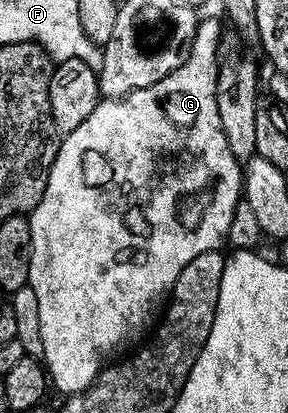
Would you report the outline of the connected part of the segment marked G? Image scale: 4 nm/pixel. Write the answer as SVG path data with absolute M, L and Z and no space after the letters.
M203 18L196 29L192 49L184 65L180 65L180 69L156 81L156 85L146 87L142 91L134 91L125 99L103 98L96 105L96 109L92 109L88 121L83 121L77 129L72 129L72 133L59 142L58 156L48 173L48 185L44 189L44 197L28 216L32 229L32 257L28 286L32 289L32 293L36 293L36 301L40 304L41 358L44 360L53 390L55 387L56 390L63 391L63 396L82 394L93 385L94 380L102 374L111 360L137 348L151 334L160 315L158 302L161 299L163 302L174 290L174 282L176 277L180 277L184 265L188 265L192 257L200 257L200 253L219 250L223 246L221 243L230 235L234 214L237 213L238 203L240 207L240 200L244 195L244 171L224 137L224 129L220 125L220 109L216 105L216 81L220 48L223 43L221 25L214 19Z

